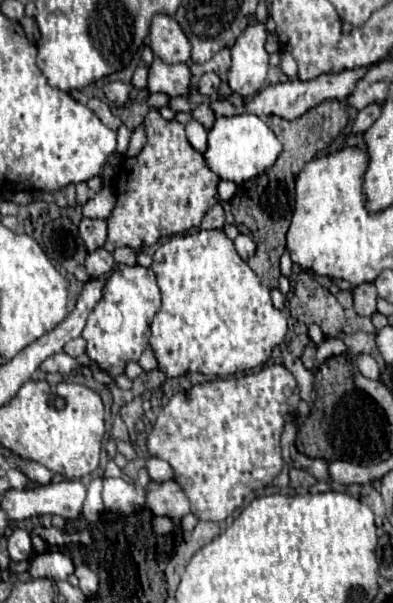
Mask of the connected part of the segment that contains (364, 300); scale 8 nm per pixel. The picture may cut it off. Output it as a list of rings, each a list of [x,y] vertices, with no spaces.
[[[362,283],[354,289],[354,311],[362,317],[372,317],[376,313],[376,287],[374,283]]]

